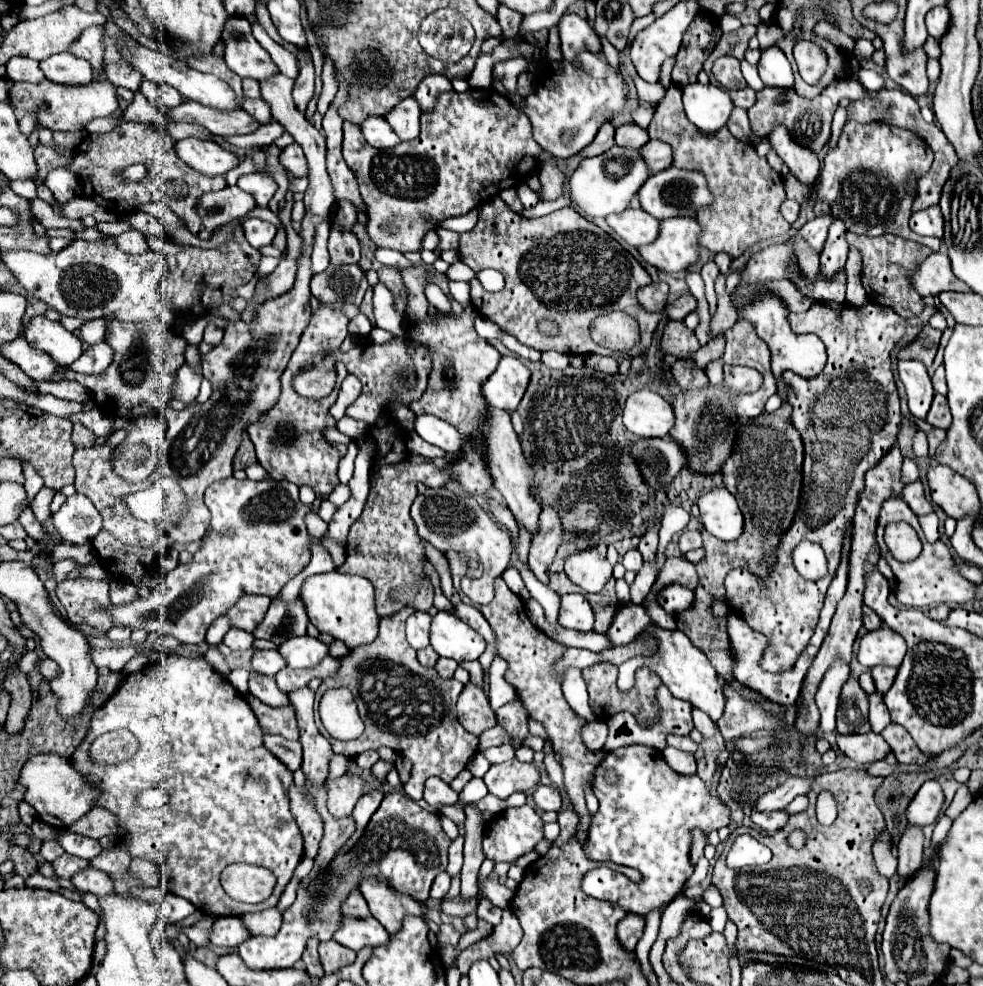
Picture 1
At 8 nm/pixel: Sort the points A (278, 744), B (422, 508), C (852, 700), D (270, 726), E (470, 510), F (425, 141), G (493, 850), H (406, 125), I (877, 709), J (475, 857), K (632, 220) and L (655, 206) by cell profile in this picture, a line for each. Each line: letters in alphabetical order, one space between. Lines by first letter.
A
B E
C
D
F
G
H
I
J
K
L

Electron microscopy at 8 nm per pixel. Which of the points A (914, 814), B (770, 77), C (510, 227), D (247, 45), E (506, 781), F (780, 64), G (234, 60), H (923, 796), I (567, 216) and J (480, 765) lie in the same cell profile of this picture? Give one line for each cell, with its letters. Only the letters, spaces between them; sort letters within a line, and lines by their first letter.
A H
B F
C I
D G
E
J

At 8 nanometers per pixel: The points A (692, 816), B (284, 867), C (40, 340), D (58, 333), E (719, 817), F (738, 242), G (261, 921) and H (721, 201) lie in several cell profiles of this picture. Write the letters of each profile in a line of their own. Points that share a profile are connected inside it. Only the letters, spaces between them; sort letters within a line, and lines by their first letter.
A E
B
C D
F H
G

